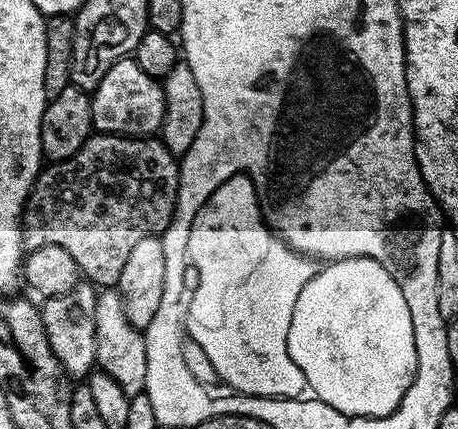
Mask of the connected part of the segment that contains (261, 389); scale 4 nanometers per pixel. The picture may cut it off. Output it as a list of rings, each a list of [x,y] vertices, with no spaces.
[[[236,174],[229,182],[223,182],[209,198],[204,199],[204,206],[194,216],[194,224],[190,224],[190,244],[188,245],[188,261],[198,270],[198,284],[191,291],[186,302],[186,334],[189,339],[195,339],[206,352],[206,357],[219,374],[219,381],[228,386],[227,389],[241,394],[250,394],[258,398],[300,398],[305,393],[306,385],[301,368],[290,358],[287,351],[287,333],[290,331],[290,320],[294,311],[294,304],[301,295],[306,282],[314,277],[318,271],[317,259],[293,252],[280,239],[276,231],[268,227],[264,221],[264,213],[260,210],[260,201],[256,195],[256,185],[246,174]]]

